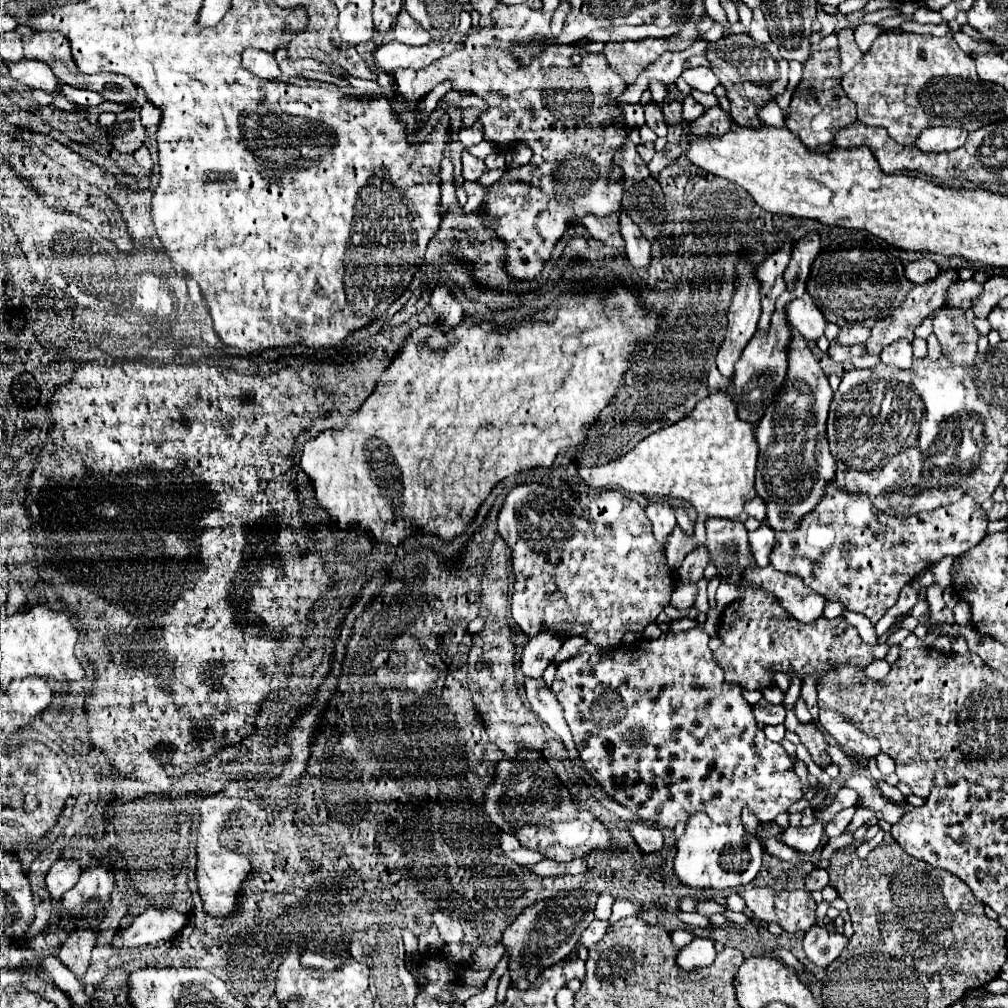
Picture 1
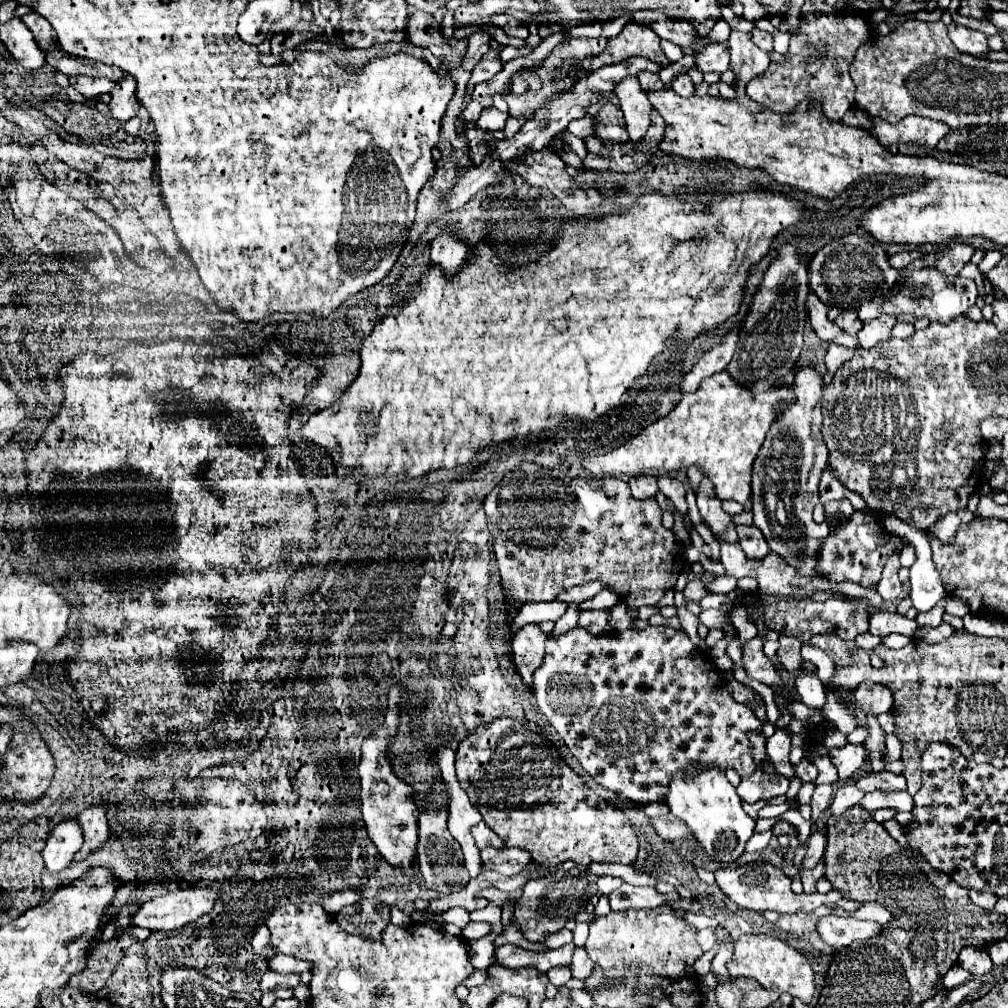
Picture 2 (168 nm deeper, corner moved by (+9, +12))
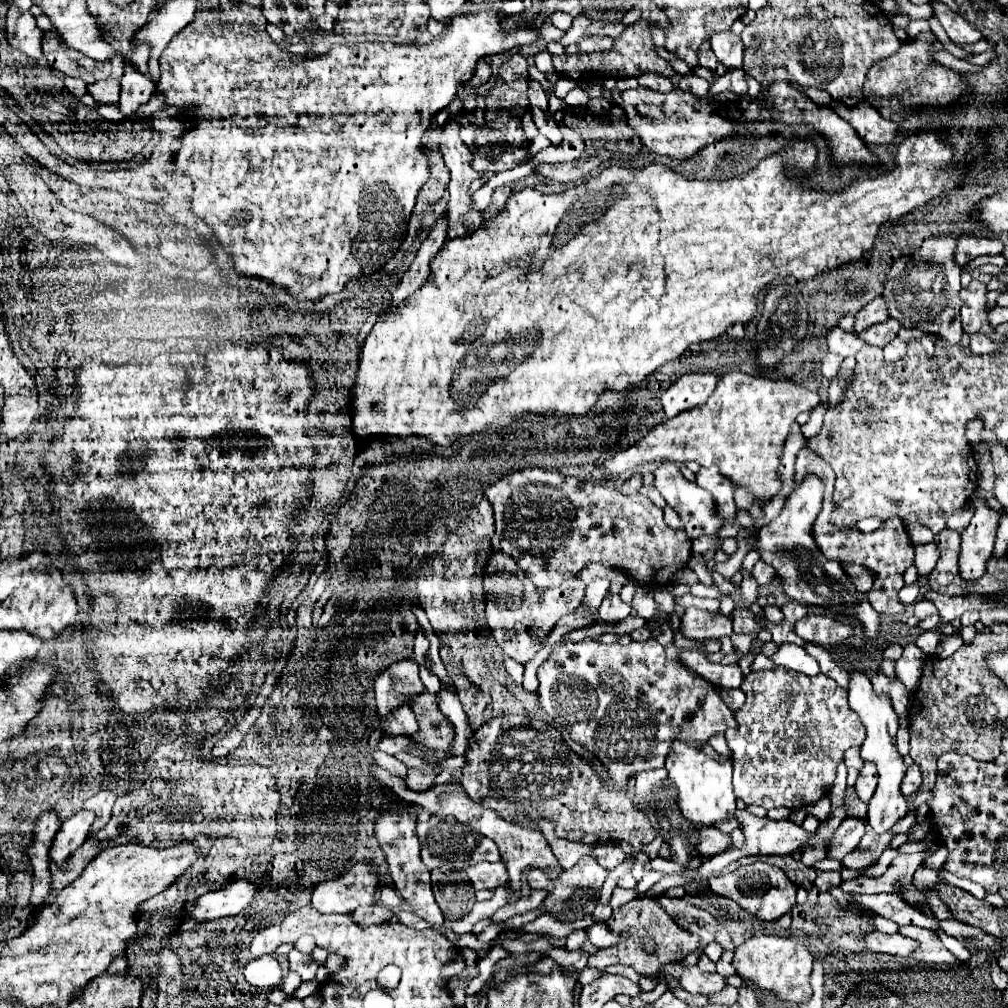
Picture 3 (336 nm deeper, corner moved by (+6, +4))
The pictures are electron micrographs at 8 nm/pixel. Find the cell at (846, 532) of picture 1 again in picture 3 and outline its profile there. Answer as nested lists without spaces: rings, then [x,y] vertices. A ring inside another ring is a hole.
[[[848,563],[848,565],[844,565],[844,571],[860,593],[868,593],[872,589],[872,583],[876,581],[876,575],[872,575],[872,571],[868,571],[864,567],[856,567],[856,565]]]

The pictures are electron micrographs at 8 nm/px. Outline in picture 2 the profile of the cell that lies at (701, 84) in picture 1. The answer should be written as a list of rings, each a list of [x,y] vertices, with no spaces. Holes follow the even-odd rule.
[[[711,43],[699,55],[695,63],[703,73],[717,71],[725,73],[729,69],[729,47],[727,43]]]

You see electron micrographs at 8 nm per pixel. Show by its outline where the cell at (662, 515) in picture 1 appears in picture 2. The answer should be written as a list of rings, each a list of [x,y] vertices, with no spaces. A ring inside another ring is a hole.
[[[635,475],[629,479],[629,487],[637,499],[647,499],[659,491],[653,475]]]

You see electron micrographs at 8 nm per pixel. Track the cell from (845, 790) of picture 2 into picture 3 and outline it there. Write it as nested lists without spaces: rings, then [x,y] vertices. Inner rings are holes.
[[[866,763],[860,769],[860,775],[858,775],[858,781],[854,787],[856,787],[856,797],[862,803],[868,803],[868,799],[872,797],[874,789],[876,789],[876,767],[872,767],[872,763]]]

